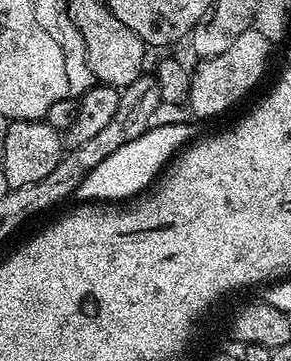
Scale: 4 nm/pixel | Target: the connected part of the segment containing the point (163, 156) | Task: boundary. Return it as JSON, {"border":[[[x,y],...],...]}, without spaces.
{"border":[[[187,123],[157,125],[150,126],[137,139],[125,143],[107,159],[103,159],[78,185],[74,198],[81,203],[113,203],[131,195],[138,196],[137,193],[141,190],[144,192],[168,163],[197,135],[194,127]]]}

